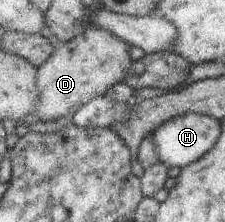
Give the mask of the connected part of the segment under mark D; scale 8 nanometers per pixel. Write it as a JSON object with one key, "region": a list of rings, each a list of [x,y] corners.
{"region":[[[93,25],[88,28],[87,32],[78,36],[69,43],[60,43],[57,53],[40,68],[39,87],[41,88],[41,104],[33,113],[38,115],[40,122],[56,120],[62,116],[74,116],[83,106],[92,102],[98,97],[104,97],[116,84],[125,82],[129,70],[135,63],[130,56],[129,42],[120,38],[112,31],[106,30],[100,25]]]}

